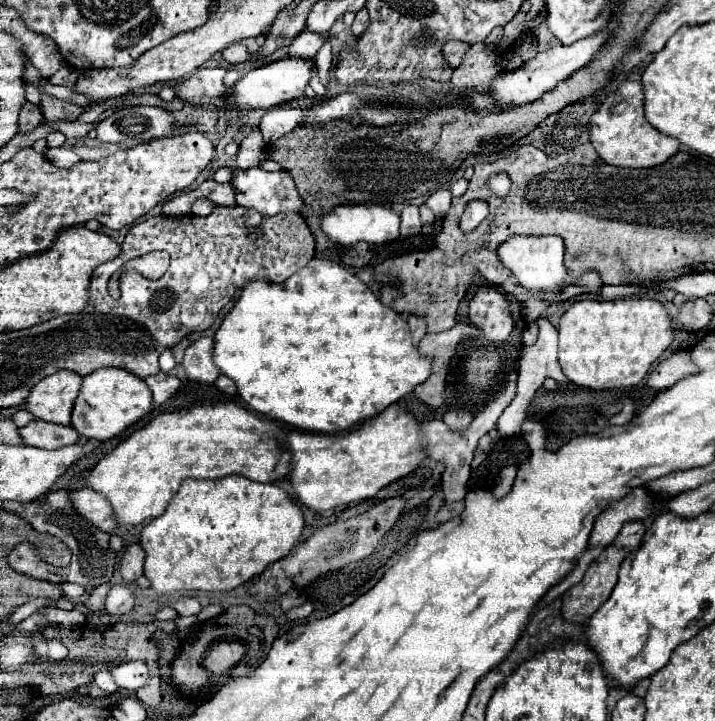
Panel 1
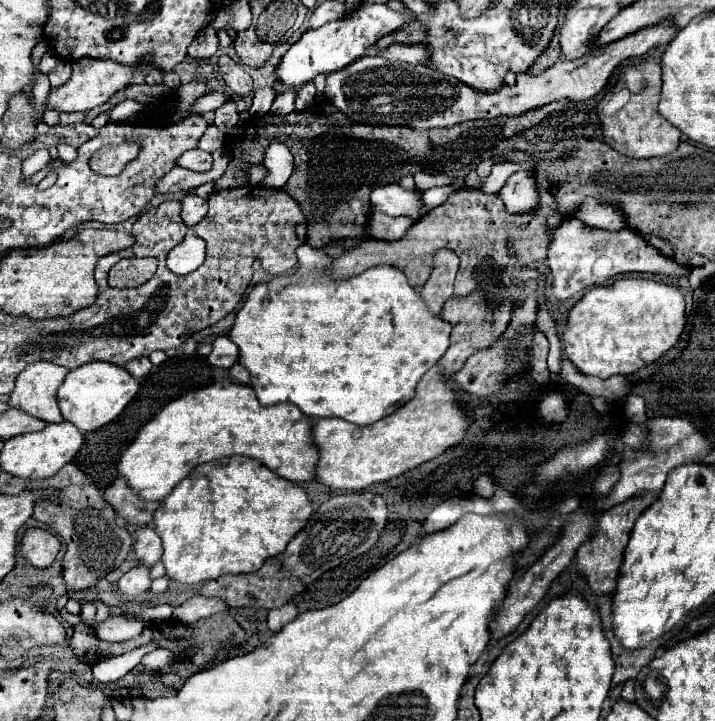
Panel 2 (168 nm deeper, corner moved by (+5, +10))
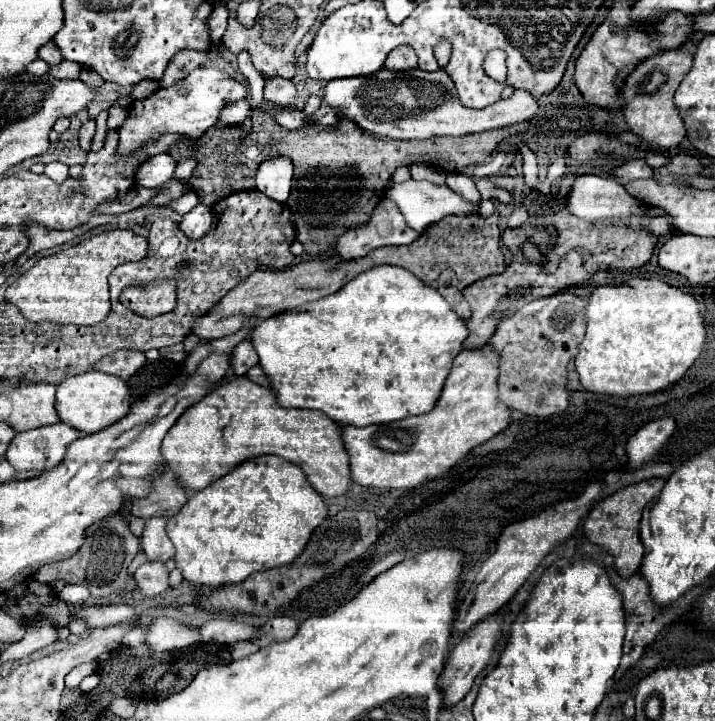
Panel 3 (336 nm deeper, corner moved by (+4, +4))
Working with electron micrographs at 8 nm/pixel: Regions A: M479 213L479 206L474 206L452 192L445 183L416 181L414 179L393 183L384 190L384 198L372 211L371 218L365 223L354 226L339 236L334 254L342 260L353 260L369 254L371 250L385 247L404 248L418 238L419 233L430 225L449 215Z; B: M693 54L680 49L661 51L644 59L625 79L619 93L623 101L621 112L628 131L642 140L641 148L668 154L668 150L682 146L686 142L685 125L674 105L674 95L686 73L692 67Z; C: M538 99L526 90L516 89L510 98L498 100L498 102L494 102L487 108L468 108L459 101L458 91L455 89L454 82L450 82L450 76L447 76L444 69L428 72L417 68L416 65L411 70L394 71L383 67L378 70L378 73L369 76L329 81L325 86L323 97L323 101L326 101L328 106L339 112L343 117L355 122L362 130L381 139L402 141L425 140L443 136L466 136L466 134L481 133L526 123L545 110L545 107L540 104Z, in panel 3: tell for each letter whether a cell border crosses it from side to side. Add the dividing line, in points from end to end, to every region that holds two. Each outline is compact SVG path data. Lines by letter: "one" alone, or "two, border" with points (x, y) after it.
A: two, border (384, 197), (387, 196), (395, 204), (401, 216), (418, 233)
B: one
C: one

